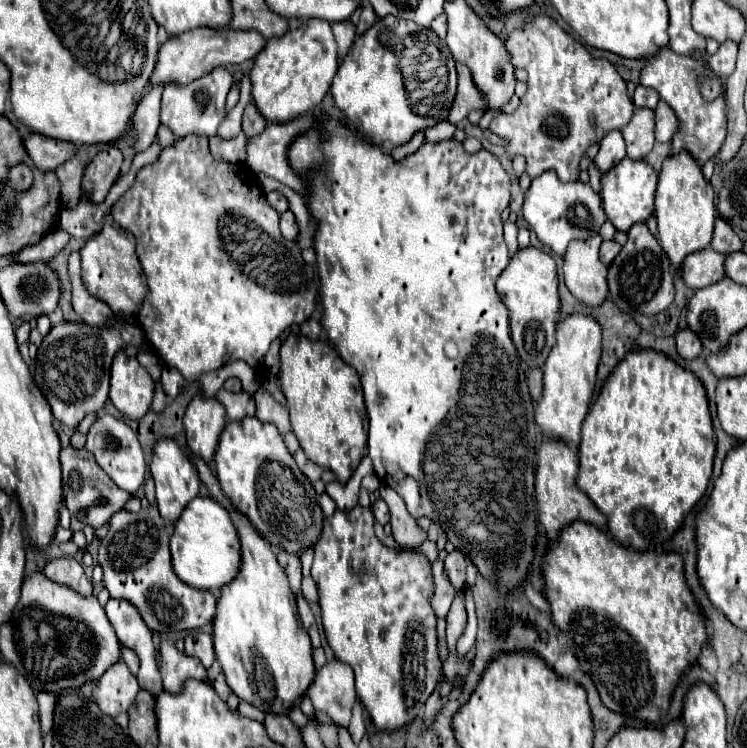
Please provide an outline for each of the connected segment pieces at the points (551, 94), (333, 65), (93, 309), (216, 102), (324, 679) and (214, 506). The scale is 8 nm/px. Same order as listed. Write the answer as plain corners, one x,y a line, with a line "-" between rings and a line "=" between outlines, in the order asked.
548,16
534,18
524,30
514,30
506,40
506,50
510,62
526,70
528,90
512,114
492,118
490,130
506,140
502,148
508,158
526,158
530,178
554,170
562,182
578,180
580,158
592,142
612,128
620,130
632,118
634,104
626,94
626,82
608,60
594,58
=
306,20
300,28
268,40
254,58
250,70
252,104
266,122
284,124
314,110
330,90
336,72
338,56
330,24
324,20
=
78,252
70,254
68,272
70,272
70,280
72,280
72,306
74,306
74,310
80,314
80,318
84,322
100,326
104,322
104,318
108,318
112,314
112,310
108,310
108,306
104,302
100,302
96,296
92,296
86,290
86,286
82,282
82,266
80,266
=
216,68
210,74
204,74
198,80
192,80
190,84
168,84
162,96
162,112
160,112
160,124
170,128
176,138
184,138
188,134
196,136
216,136
218,124
226,118
226,94
232,86
232,74
224,68
=
330,660
316,672
308,696
318,712
326,714
336,726
348,728
350,712
356,702
352,668
338,660
=
196,496
184,508
170,538
170,550
172,550
174,572
180,576
180,580
184,580
194,588
218,594
220,588
230,584
240,572
242,550
236,526
230,518
230,512
210,496

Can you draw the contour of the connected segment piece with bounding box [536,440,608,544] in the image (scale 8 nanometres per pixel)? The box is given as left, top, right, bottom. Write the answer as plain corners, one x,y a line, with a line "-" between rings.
544,440
538,450
538,468
536,468
536,500
538,500
538,518
548,532
552,544
558,542
562,528
570,526
576,520
590,522
598,528
606,528
606,516
596,508
596,504
578,488
578,456
568,444
552,444

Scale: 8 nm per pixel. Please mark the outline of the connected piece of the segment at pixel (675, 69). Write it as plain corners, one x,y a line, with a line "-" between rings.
662,48
656,56
648,60
648,64
640,73
640,85
654,88
666,104
674,110
678,118
678,132
672,138
672,154
678,154
680,150
686,150
698,164
704,164
706,160
714,158
720,150
724,136
726,136
726,124
724,124
724,98
716,98
712,102
706,102
700,96
698,90
698,74
702,68
702,58
698,52
692,56
676,54
670,48

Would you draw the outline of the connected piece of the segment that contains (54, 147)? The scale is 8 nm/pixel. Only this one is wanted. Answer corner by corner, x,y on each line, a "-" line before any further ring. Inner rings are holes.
30,134
30,136
22,138
22,142
24,142
28,156
36,164
36,168
42,170
42,172
56,170
56,166
60,166
64,160
74,156
72,144
52,140
52,138
40,136
40,134

